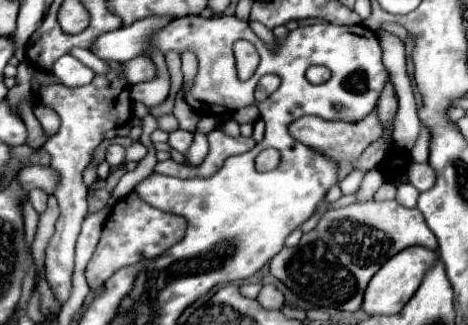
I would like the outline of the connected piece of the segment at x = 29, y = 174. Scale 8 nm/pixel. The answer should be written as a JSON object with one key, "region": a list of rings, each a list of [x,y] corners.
{"region":[[[25,167],[25,169],[21,169],[19,173],[17,173],[17,181],[19,181],[19,185],[21,185],[21,189],[23,191],[31,191],[31,189],[35,189],[35,187],[39,187],[39,189],[43,189],[45,193],[53,193],[53,189],[55,189],[55,181],[57,181],[57,177],[55,177],[55,171],[53,169],[49,169],[49,167]]]}

